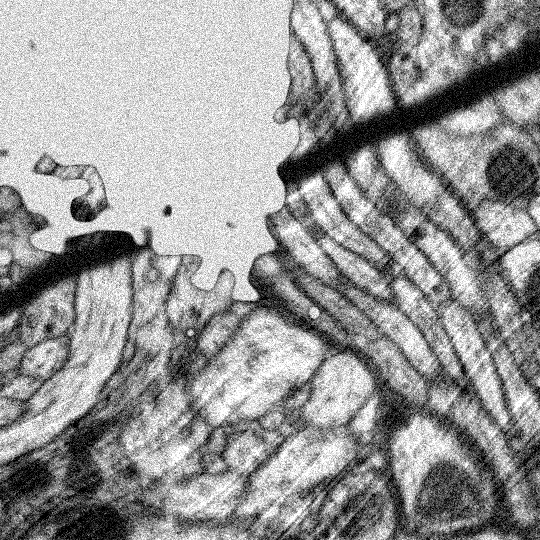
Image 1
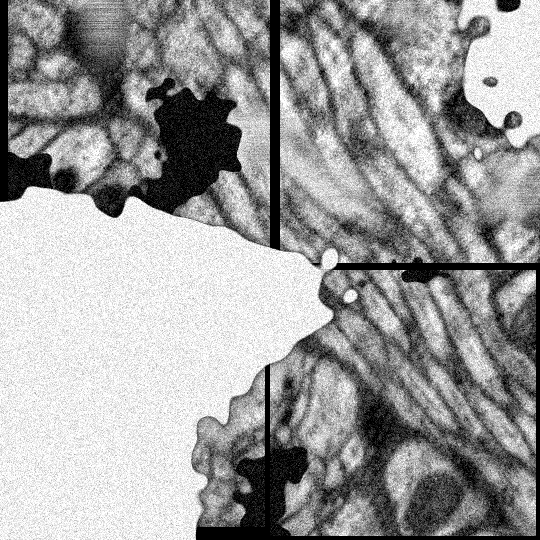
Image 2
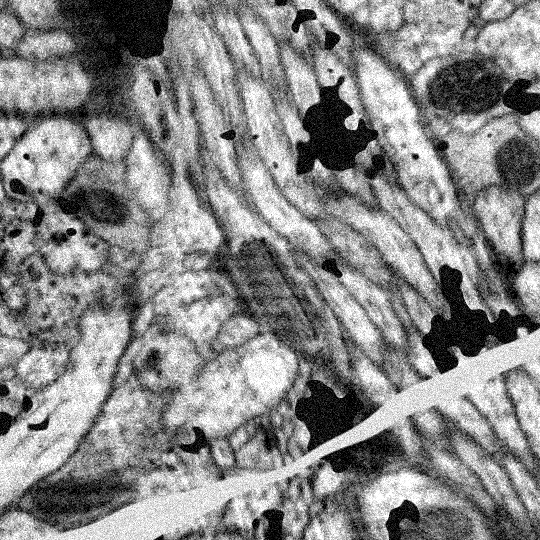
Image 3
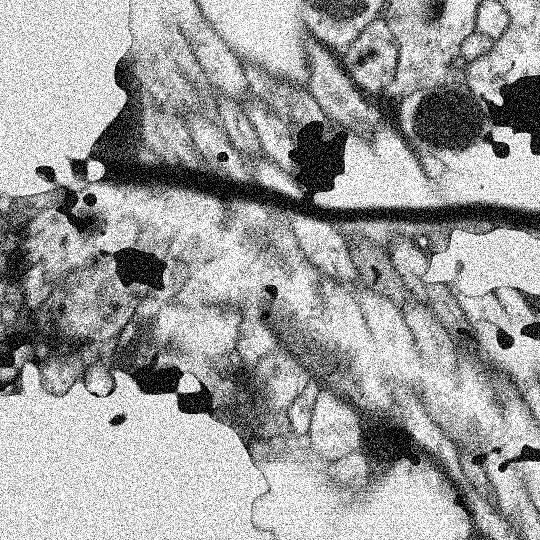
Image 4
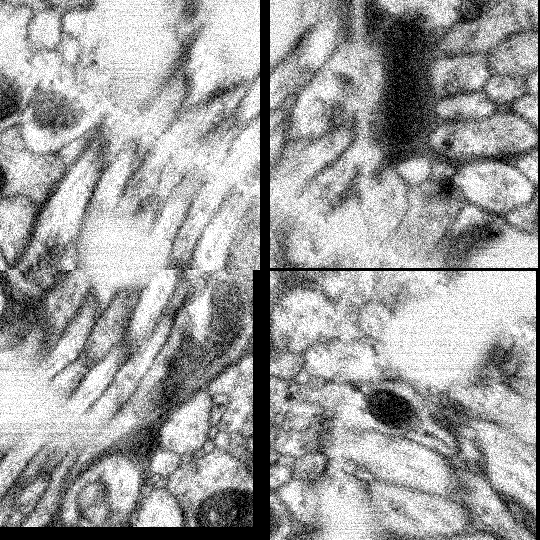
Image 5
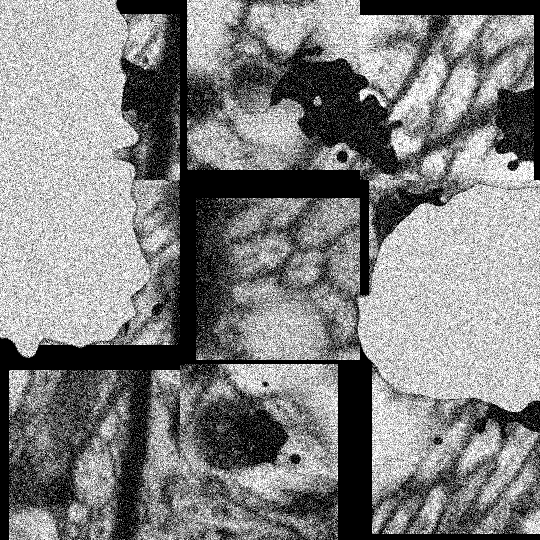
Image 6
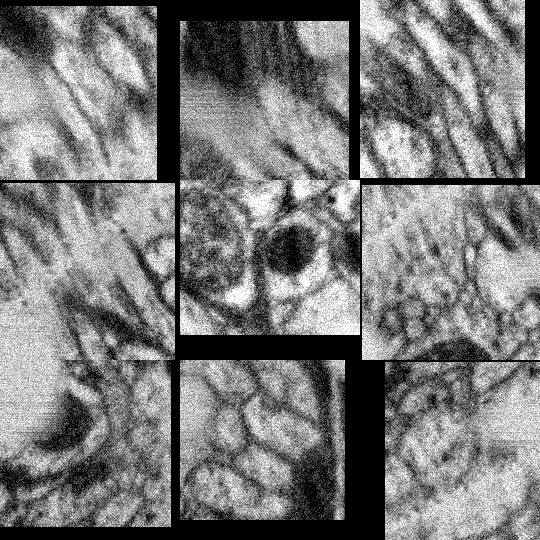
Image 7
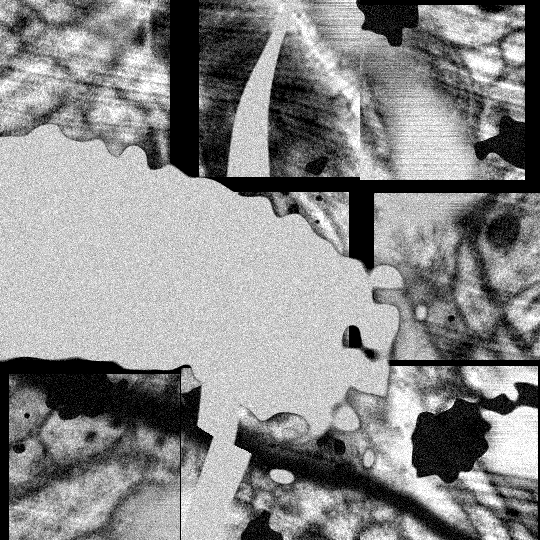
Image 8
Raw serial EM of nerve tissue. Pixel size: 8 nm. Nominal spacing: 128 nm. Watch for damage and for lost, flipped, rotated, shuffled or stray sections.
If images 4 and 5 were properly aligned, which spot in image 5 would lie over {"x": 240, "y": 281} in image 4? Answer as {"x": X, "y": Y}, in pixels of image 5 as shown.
{"x": 300, "y": 313}

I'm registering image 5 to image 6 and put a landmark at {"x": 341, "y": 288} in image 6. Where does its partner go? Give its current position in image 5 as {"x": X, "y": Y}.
{"x": 531, "y": 107}

